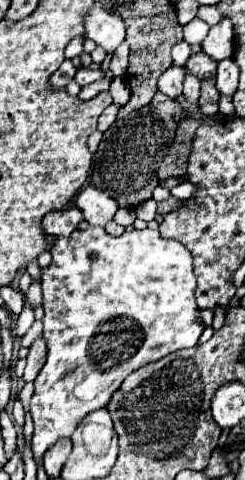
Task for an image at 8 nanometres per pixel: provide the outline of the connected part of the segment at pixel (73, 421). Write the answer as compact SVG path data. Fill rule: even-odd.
M89 226L87 230L75 230L71 232L71 236L59 236L51 248L51 256L53 256L53 262L47 270L43 270L43 310L45 310L45 316L43 316L43 338L47 342L47 362L45 366L41 368L39 376L35 378L35 394L31 398L31 416L33 416L33 426L35 426L35 432L33 432L33 440L31 440L31 446L33 446L33 458L37 464L43 464L43 454L61 438L71 438L73 430L77 428L77 424L93 410L99 410L99 408L105 408L113 396L115 390L119 390L119 386L123 384L123 380L137 368L149 364L149 362L155 362L175 350L181 350L181 348L193 348L203 332L203 326L197 324L197 318L195 318L195 312L197 312L197 302L195 302L195 296L193 296L193 290L195 290L195 276L193 276L193 258L191 258L191 252L179 244L177 240L167 240L159 234L159 230L131 230L131 232L125 232L121 236L111 236L105 232L105 228L93 228Z

